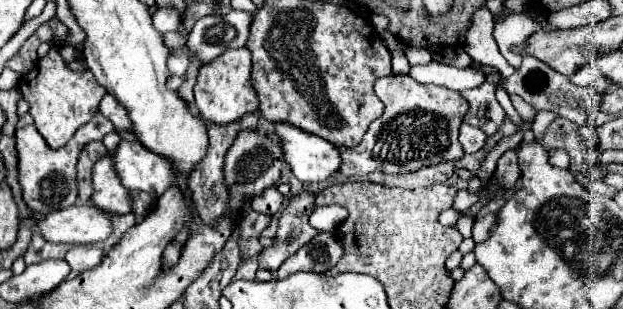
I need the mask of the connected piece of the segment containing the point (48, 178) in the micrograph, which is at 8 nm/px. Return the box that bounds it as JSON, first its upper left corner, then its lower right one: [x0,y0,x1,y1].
[17,114,113,216]

